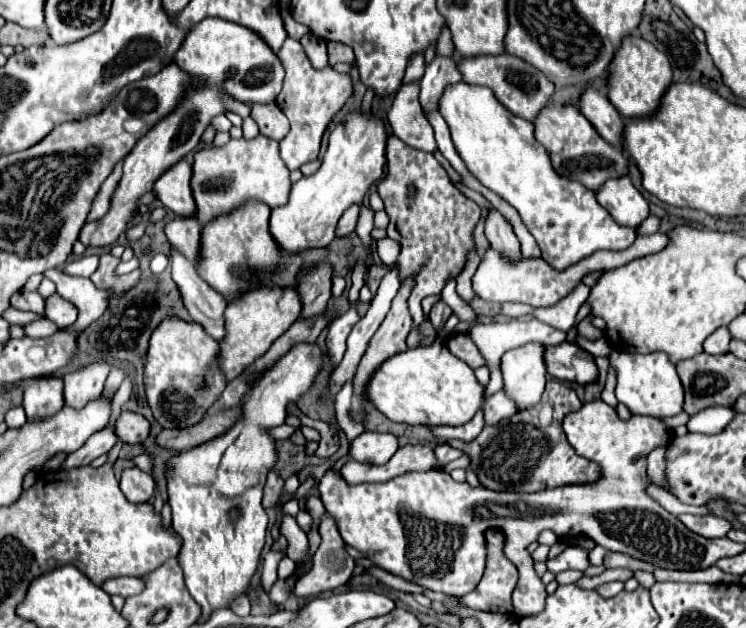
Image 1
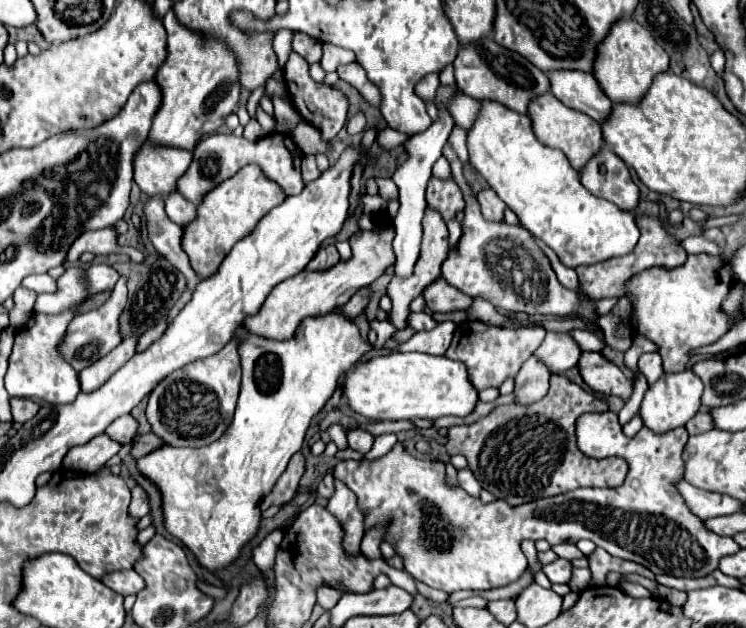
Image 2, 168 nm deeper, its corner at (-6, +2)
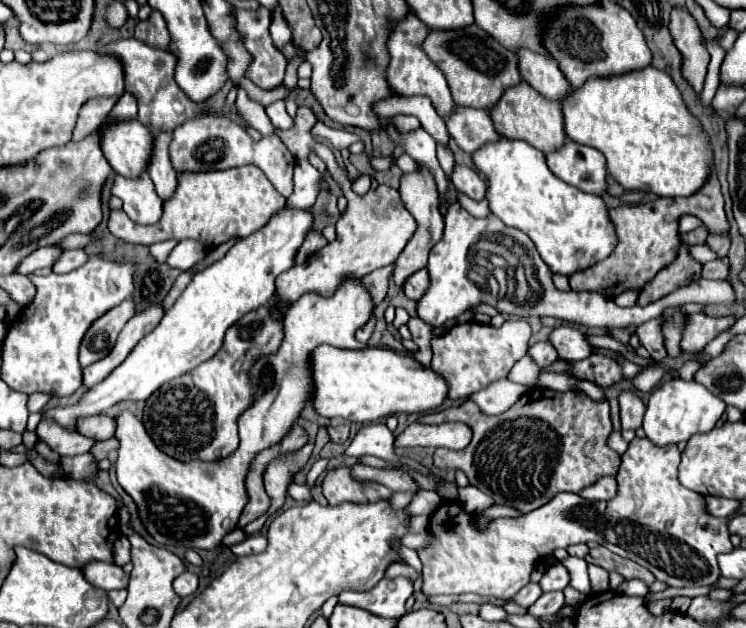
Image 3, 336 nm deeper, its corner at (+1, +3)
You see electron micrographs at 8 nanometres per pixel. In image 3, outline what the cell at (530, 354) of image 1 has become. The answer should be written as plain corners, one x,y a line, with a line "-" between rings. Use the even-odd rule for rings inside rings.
568,325
554,329
550,335
550,341
556,347
562,361
586,359
588,355
592,355
592,349
594,349
580,329
574,329

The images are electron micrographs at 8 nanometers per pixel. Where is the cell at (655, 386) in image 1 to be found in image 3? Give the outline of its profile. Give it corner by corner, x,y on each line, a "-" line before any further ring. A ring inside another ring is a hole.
670,379
664,385
656,387
650,395
646,415
644,415
644,431
646,437
656,445
678,445
686,443
696,433
708,433
714,429
716,421
724,413
724,401
716,399
704,385
696,381

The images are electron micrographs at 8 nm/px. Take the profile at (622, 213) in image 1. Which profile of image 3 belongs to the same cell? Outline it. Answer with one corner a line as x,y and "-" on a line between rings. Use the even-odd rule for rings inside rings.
566,141
564,147
554,153
546,153
546,163
550,171
586,193
604,195
606,193
606,163
600,151

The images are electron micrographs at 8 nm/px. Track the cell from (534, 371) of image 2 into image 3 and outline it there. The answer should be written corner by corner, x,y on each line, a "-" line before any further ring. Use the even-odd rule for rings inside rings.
540,341
536,345
532,345
528,349
528,353
532,355
532,359
540,365
540,367
548,367
558,359
558,351
552,347
550,341

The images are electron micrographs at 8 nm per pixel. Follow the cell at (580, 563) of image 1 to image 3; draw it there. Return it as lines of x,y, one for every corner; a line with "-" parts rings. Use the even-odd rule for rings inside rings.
560,563
550,565
544,573
544,577
540,579
540,587
542,587
544,593
562,591
566,585
568,585
568,571

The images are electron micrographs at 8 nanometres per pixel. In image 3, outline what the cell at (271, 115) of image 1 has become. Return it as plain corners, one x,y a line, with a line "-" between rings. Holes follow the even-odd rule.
258,7
256,11
234,9
234,19
244,49
252,55
254,61
254,65
248,69
248,79
264,90
281,85
288,61
274,47
268,33
270,11
266,7

